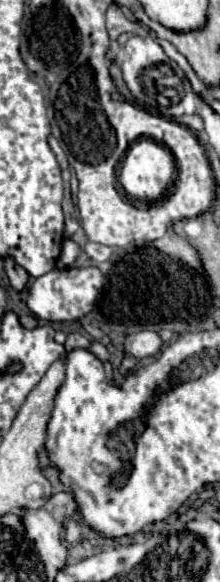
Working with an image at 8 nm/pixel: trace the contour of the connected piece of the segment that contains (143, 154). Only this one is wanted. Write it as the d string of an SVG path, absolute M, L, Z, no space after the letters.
M142 137L134 141L120 165L120 185L130 197L136 197L140 201L158 201L164 197L168 187L172 187L176 165L170 161L170 151L166 147L156 147L156 143L150 137Z

